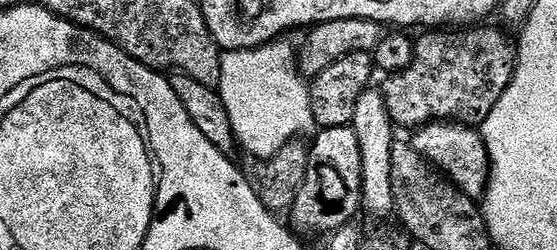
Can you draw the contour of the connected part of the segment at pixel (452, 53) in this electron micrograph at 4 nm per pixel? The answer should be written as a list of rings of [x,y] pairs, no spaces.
[[[467,26],[462,30],[427,30],[422,34],[423,37],[418,37],[415,40],[415,57],[410,66],[405,70],[388,75],[384,84],[381,84],[381,91],[385,98],[385,106],[389,106],[389,114],[391,119],[395,121],[400,129],[411,128],[410,130],[418,130],[425,124],[432,122],[458,122],[461,124],[470,124],[472,126],[482,125],[483,121],[487,119],[488,114],[493,110],[493,106],[497,106],[497,102],[501,102],[501,94],[507,92],[509,82],[515,73],[515,66],[517,63],[517,44],[514,39],[510,40],[504,29],[499,28],[483,28],[487,26]]]

